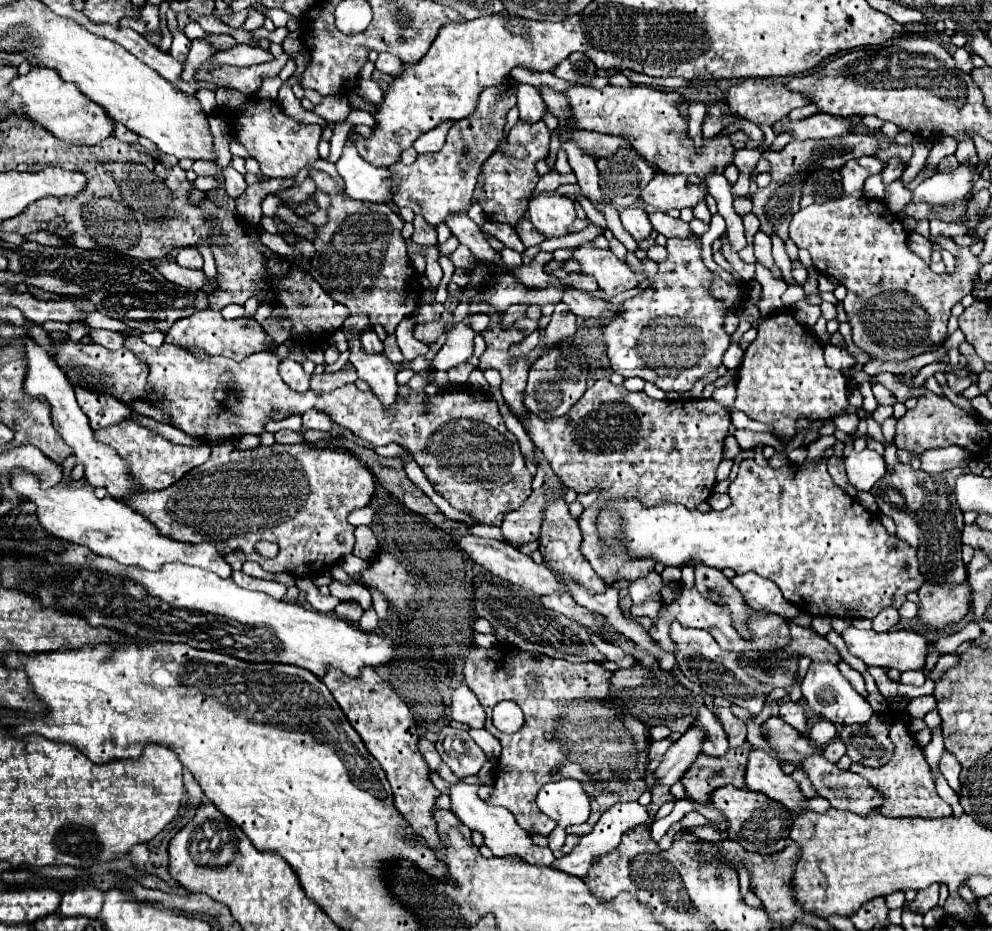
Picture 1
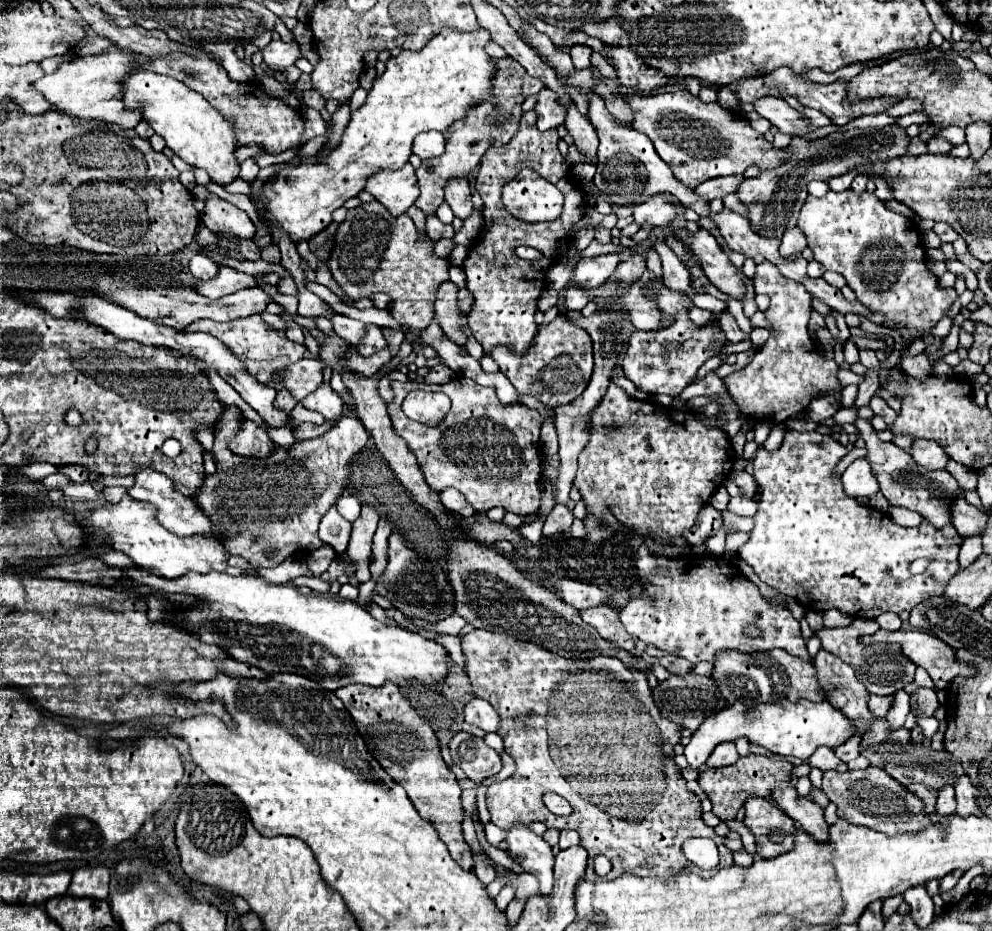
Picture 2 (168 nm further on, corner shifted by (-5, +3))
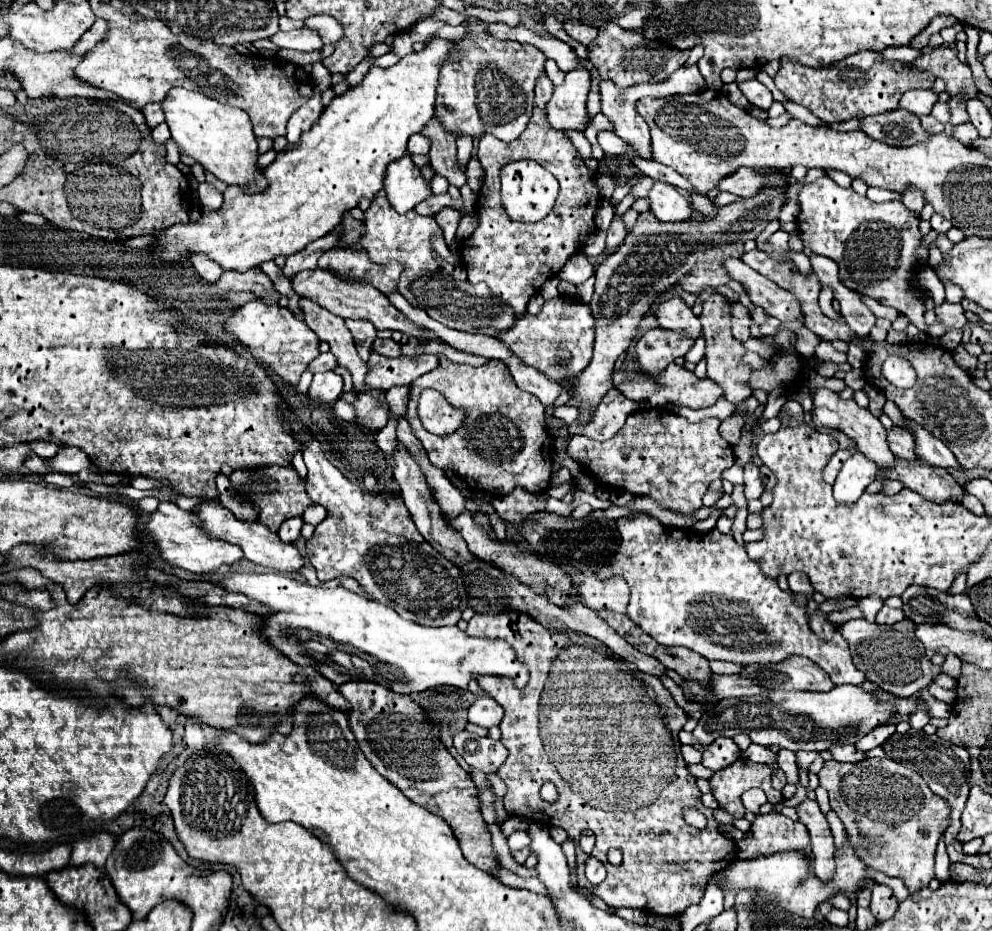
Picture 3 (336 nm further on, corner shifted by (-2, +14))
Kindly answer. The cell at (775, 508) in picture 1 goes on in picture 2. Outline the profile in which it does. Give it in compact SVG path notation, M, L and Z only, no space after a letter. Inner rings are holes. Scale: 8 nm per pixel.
M787 431L783 445L775 453L759 447L753 459L753 479L759 487L759 509L753 515L749 541L739 547L737 557L751 565L763 583L799 601L805 611L815 609L823 613L827 609L839 609L851 617L875 619L885 611L911 611L919 601L943 595L945 585L955 575L957 553L963 543L955 527L947 525L941 531L929 523L921 523L919 527L901 527L889 515L847 497L843 493L841 477L835 473L837 463L845 455L847 449L841 443L817 431ZM919 557L927 559L929 565L925 573L913 575L909 565Z

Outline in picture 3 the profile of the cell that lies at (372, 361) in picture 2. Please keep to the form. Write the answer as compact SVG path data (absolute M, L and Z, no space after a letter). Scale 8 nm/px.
M376 338L372 350L382 354L382 356L400 356L402 354L400 344L396 344L394 340L382 340L382 338Z

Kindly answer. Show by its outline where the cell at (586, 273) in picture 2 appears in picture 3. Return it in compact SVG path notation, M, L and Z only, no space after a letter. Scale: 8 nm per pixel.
M614 214L612 224L608 228L608 238L606 238L606 254L614 252L624 242L626 234L628 234L628 228L622 222L622 214Z

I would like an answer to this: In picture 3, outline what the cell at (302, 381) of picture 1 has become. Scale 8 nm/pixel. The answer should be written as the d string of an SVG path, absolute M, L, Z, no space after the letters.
M332 352L320 354L320 356L308 366L308 370L312 370L312 372L324 372L324 370L334 370L334 368L336 368L336 358L332 356Z

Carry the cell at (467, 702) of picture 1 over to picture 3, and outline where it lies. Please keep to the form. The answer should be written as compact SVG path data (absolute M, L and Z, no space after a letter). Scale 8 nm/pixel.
M480 696L468 710L468 720L476 726L482 728L492 728L498 726L502 720L502 708L496 700L492 700L490 696Z

